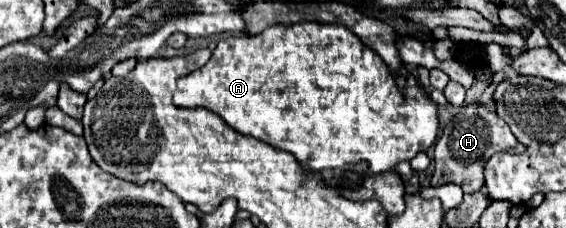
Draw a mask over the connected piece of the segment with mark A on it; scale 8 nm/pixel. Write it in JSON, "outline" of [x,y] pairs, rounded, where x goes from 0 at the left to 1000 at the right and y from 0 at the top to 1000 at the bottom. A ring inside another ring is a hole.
{"outline":[[[523,101],[512,118],[484,110],[484,118],[466,127],[459,154],[428,154],[428,162],[403,162],[403,171],[385,180],[382,215],[375,224],[375,250],[367,259],[367,276],[360,294],[314,346],[307,452],[311,461],[360,461],[364,478],[385,496],[406,557],[413,557],[428,592],[442,592],[449,610],[477,627],[488,654],[516,671],[523,689],[523,706],[530,715],[530,732],[544,759],[565,759],[572,741],[604,732],[611,715],[633,715],[640,697],[657,715],[661,759],[675,759],[675,750],[696,741],[707,706],[724,706],[739,662],[753,662],[767,627],[770,583],[774,583],[770,452],[756,417],[749,417],[746,382],[739,373],[739,346],[717,294],[707,303],[707,320],[721,338],[717,360],[721,382],[714,382],[714,390],[703,390],[703,373],[696,364],[696,338],[689,329],[686,285],[671,259],[671,241],[664,241],[664,224],[657,224],[650,197],[643,197],[615,118],[565,110],[565,101]]]}

